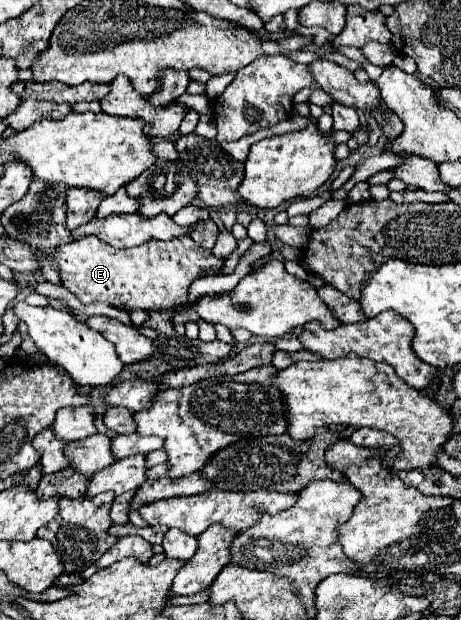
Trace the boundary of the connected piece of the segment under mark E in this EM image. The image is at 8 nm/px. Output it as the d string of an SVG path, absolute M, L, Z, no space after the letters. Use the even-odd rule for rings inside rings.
M84 236L80 240L72 240L64 246L58 246L56 248L56 254L52 256L54 258L54 266L60 270L60 278L62 278L62 284L66 288L70 288L72 294L76 294L84 304L88 302L106 302L114 308L120 308L120 310L178 310L178 308L184 308L186 304L190 304L188 300L188 288L194 280L202 278L206 270L218 274L224 266L224 260L214 256L210 250L198 246L190 236L180 236L180 238L172 238L168 242L164 240L148 240L136 248L124 248L124 250L118 250L118 248L112 248L108 246L106 242L102 242L100 238L96 236Z

